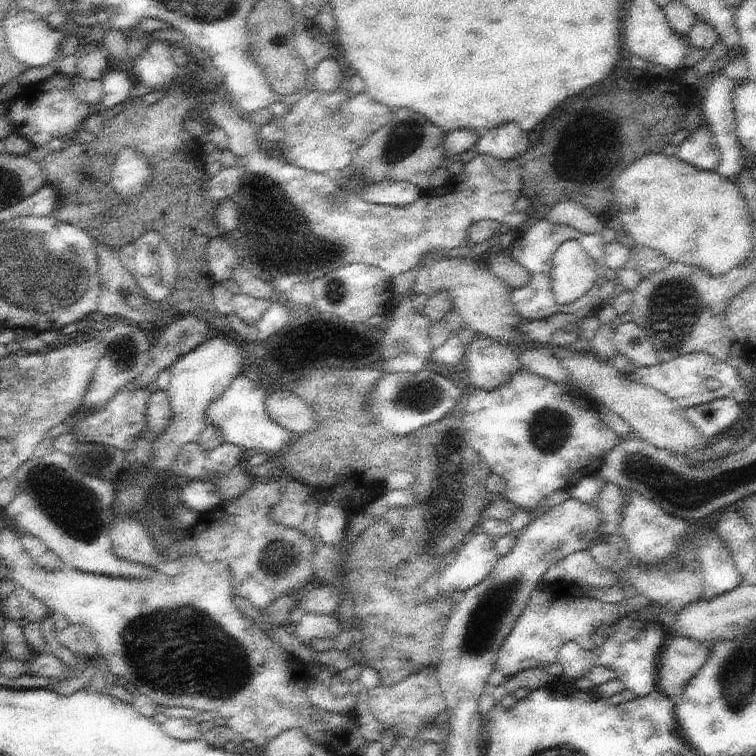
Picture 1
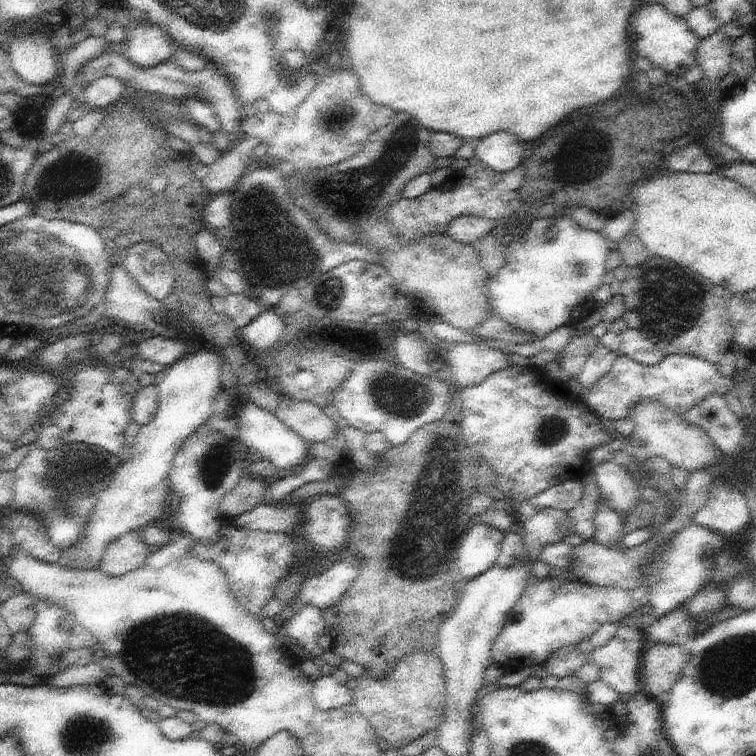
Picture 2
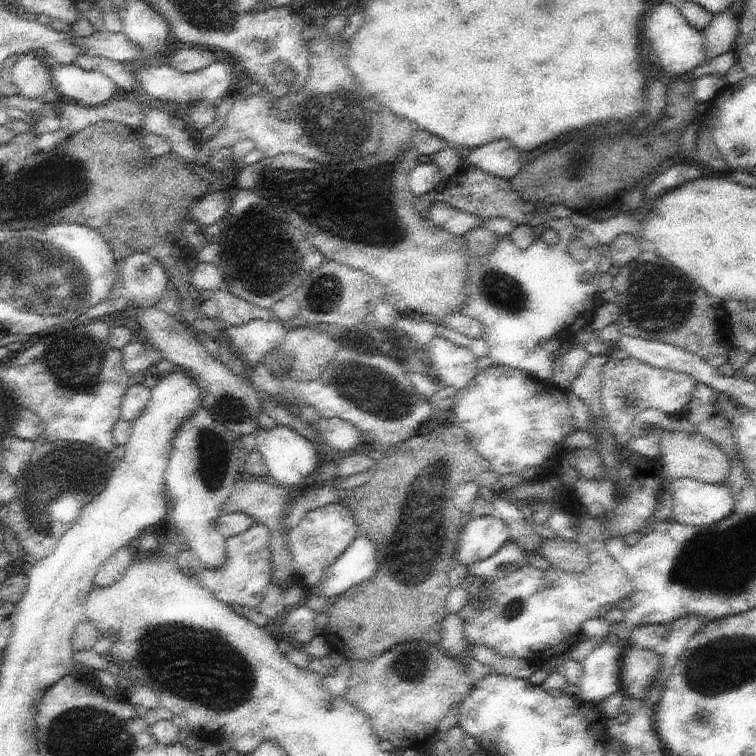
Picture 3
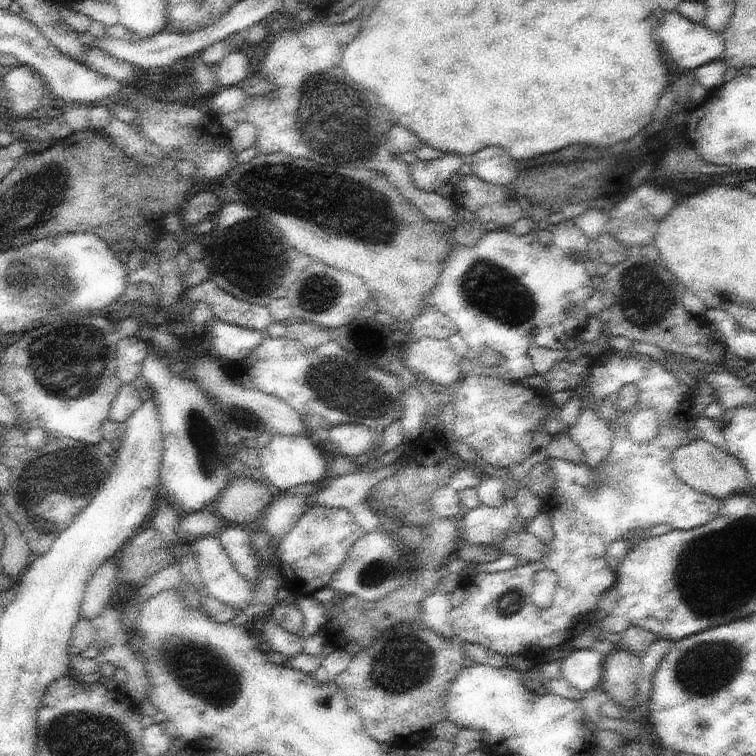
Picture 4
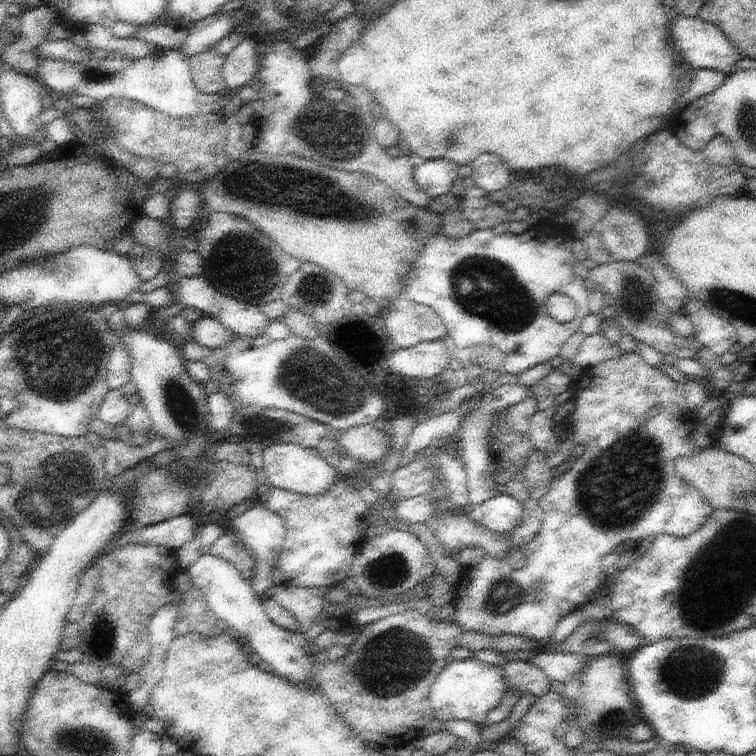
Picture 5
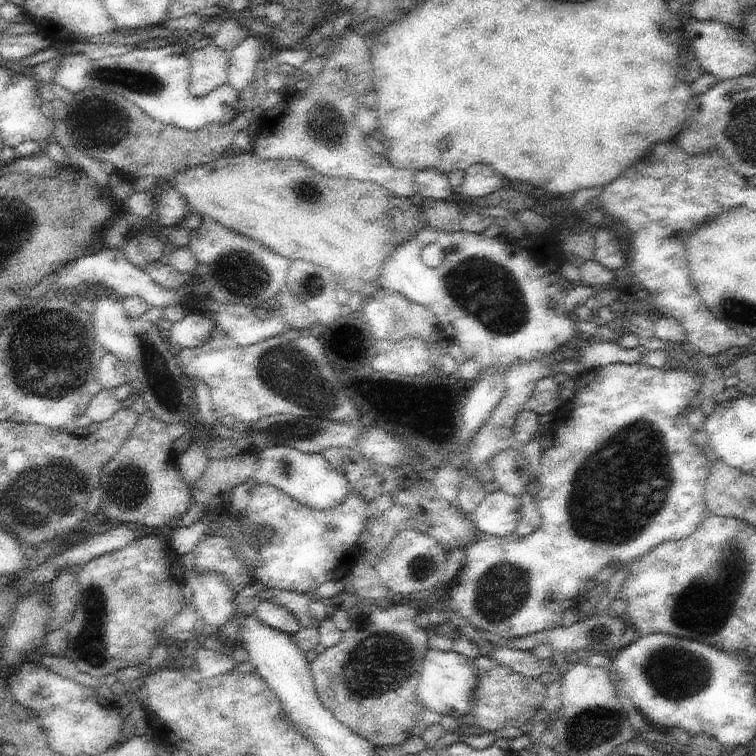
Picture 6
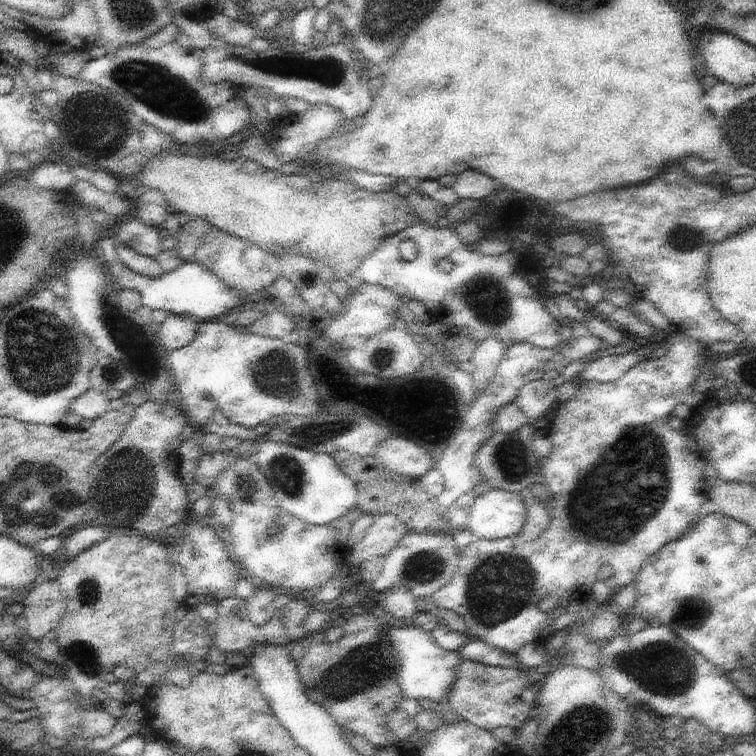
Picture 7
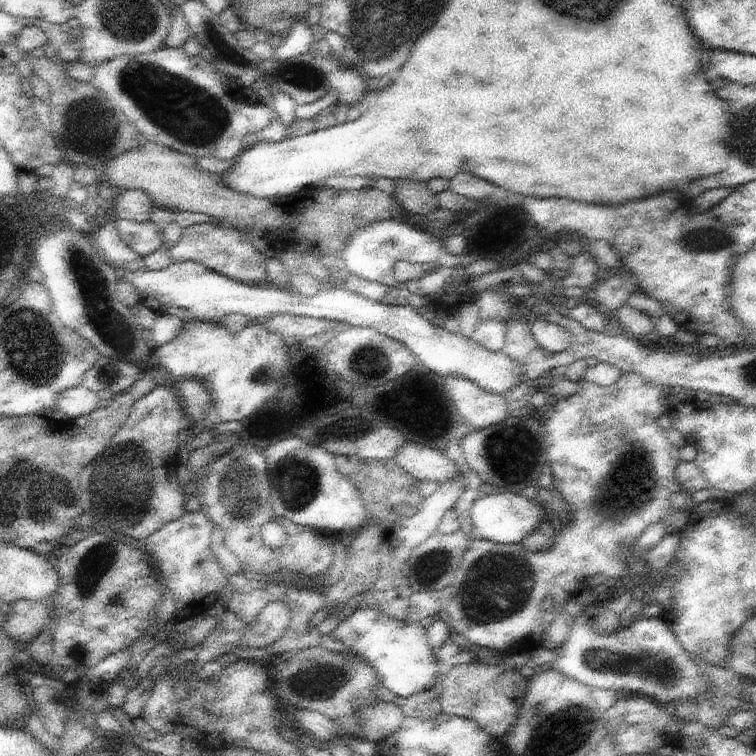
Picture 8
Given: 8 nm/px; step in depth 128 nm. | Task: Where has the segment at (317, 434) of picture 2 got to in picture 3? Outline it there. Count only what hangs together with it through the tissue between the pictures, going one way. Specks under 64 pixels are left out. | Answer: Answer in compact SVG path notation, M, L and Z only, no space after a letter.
M338 417L318 418L318 422L310 426L318 431L321 443L325 442L341 455L352 453L358 444L365 442L365 434L359 428Z

